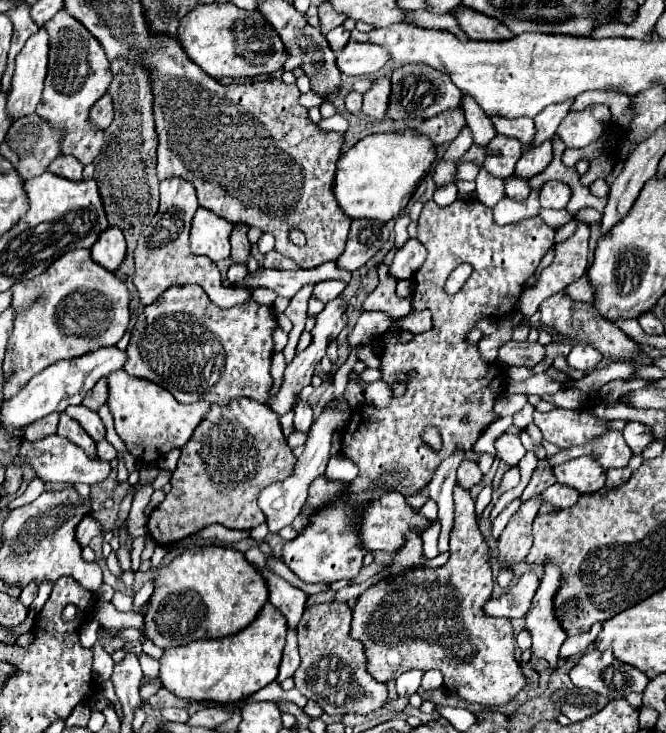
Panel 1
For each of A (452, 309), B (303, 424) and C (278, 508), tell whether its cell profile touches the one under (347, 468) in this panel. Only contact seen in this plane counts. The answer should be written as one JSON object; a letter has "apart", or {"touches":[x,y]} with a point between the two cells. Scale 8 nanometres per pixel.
{"A":{"touches":[353,462]},"B":"apart","C":{"touches":[327,463]}}

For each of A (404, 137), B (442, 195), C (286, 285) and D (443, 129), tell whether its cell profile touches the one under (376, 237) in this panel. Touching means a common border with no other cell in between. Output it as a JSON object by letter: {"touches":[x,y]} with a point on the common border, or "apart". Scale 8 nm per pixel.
{"A":{"touches":[372,219]},"B":"apart","C":{"touches":[340,268]},"D":"apart"}

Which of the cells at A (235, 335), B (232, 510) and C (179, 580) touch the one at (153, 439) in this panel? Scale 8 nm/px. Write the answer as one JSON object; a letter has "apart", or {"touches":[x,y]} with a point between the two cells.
{"A":{"touches":[165,389]},"B":{"touches":[196,427]},"C":"apart"}

